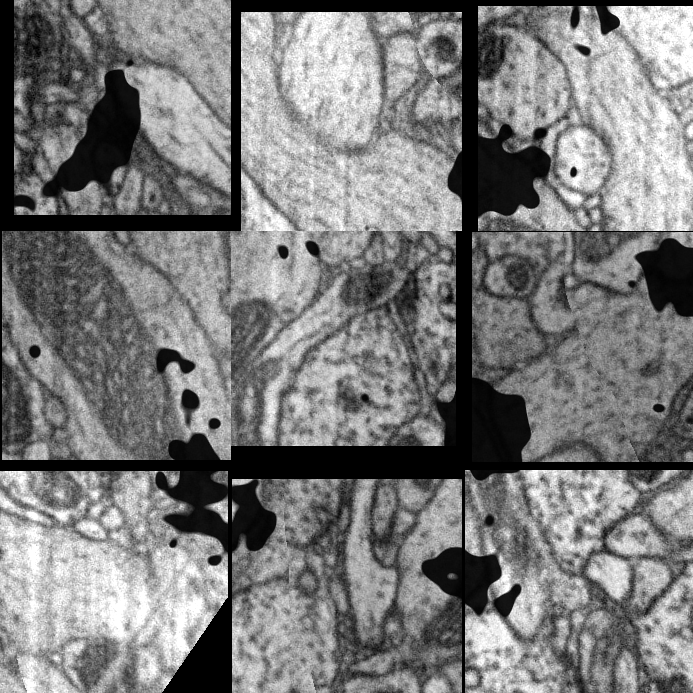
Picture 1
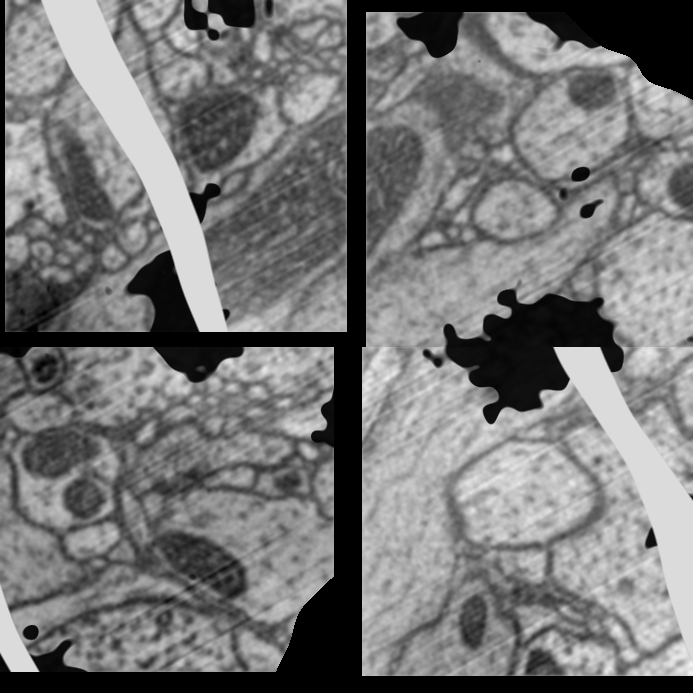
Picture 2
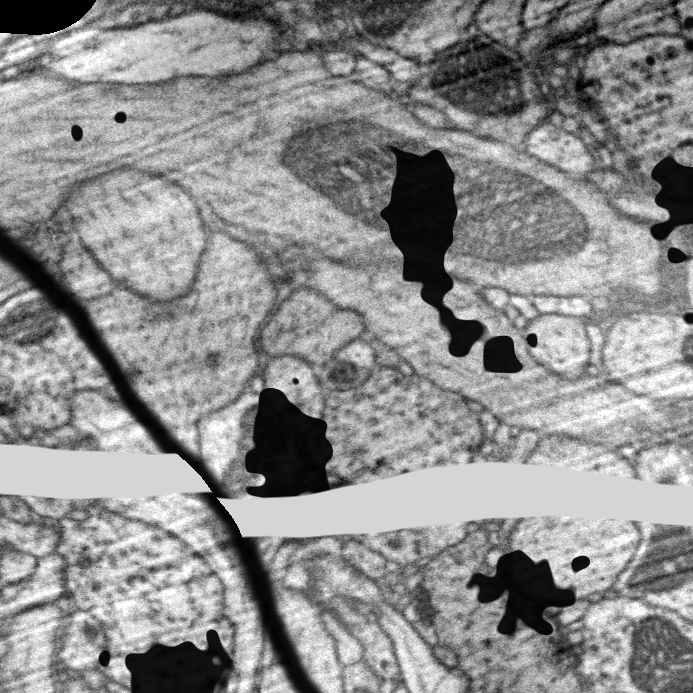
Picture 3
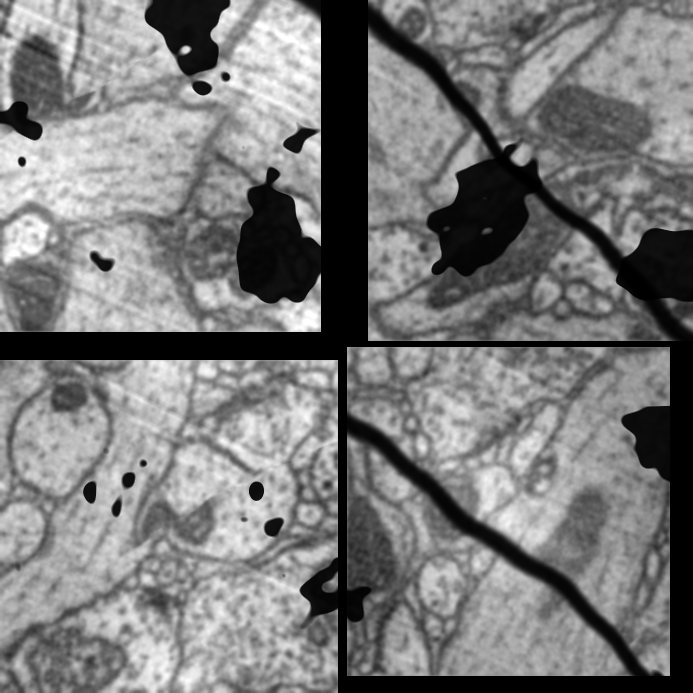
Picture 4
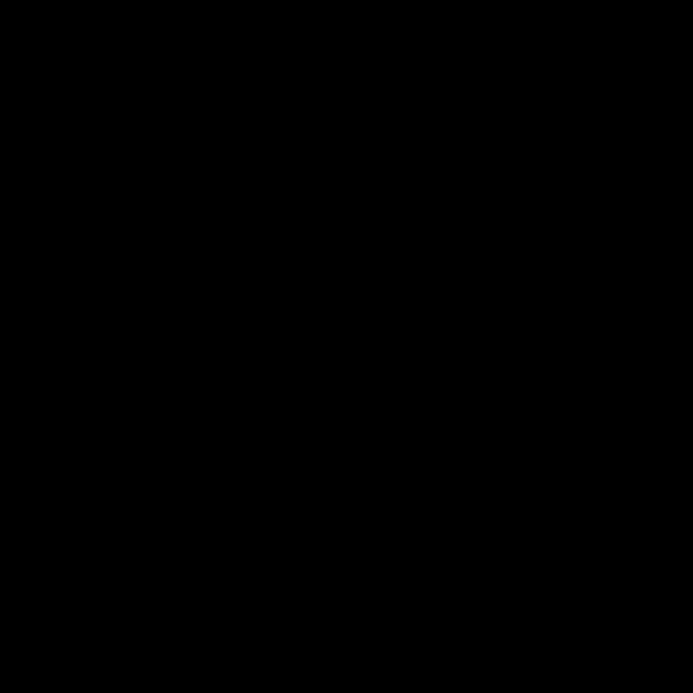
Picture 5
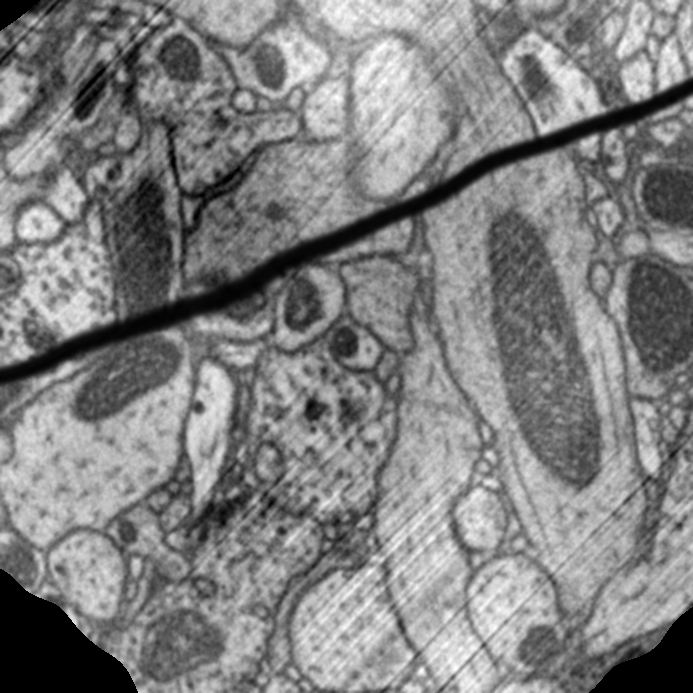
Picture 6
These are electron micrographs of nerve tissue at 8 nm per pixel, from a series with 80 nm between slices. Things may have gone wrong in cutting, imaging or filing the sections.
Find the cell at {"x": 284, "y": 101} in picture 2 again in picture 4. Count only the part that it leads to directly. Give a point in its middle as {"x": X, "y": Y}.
{"x": 545, "y": 424}

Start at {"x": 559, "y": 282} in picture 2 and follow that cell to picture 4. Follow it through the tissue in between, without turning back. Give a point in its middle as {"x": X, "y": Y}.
{"x": 91, "y": 534}

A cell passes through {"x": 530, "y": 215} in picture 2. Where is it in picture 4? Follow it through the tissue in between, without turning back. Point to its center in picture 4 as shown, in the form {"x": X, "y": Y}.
{"x": 17, "y": 529}

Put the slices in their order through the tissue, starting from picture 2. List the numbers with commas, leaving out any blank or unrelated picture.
2, 3, 1, 6, 4

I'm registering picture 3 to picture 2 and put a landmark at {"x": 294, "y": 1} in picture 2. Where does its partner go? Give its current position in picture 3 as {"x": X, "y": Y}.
{"x": 624, "y": 83}

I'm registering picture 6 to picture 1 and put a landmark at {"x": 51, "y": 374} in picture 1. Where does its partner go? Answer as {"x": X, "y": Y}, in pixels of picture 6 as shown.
{"x": 593, "y": 319}

